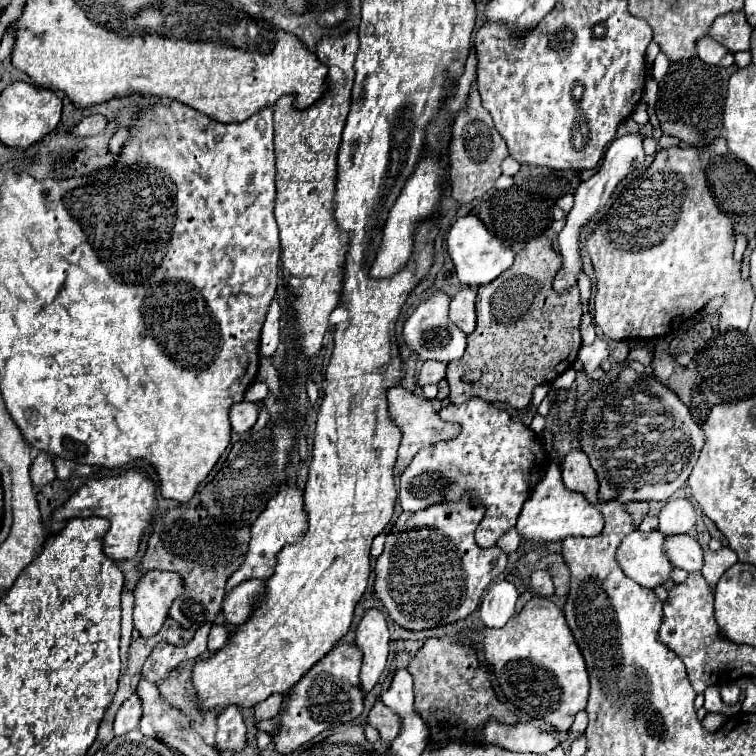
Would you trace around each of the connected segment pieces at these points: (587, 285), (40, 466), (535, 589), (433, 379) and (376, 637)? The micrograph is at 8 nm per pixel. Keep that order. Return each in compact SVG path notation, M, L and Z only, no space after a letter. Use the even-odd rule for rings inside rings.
M581 270L581 278L579 278L579 290L581 290L581 302L583 302L583 310L589 308L589 300L591 300L591 280L589 276Z
M41 452L33 466L31 466L31 482L33 486L43 486L43 484L49 484L55 480L55 466L53 466L53 456L47 454L47 452Z
M537 570L531 574L529 588L533 594L539 594L539 596L553 596L553 592L555 592L553 580L551 580L549 572L545 572L545 570Z
M425 362L421 372L419 372L419 386L425 386L425 384L439 384L443 378L445 378L445 372L447 372L447 364L441 364L441 362Z
M367 610L357 628L357 646L363 650L363 666L359 674L363 694L369 694L385 670L389 656L389 628L379 610Z

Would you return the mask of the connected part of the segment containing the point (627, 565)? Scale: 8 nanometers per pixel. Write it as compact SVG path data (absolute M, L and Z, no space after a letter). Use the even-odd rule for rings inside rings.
M641 530L629 532L625 542L617 548L617 562L623 572L647 588L667 582L671 578L673 564L663 554L663 540L665 536L657 530L649 534Z

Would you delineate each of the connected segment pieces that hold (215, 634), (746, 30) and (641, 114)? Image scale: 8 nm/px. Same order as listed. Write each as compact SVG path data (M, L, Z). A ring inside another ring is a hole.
M213 626L211 628L211 632L209 632L209 650L211 652L215 652L215 650L219 650L223 644L225 644L225 640L229 640L229 634L227 634L227 630L225 630L225 626Z
M743 12L721 14L719 18L715 18L715 22L711 24L711 30L709 30L709 34L717 42L721 42L729 52L749 50L751 32L753 32L753 28L745 20Z
M641 100L639 104L637 104L637 108L633 110L633 114L631 114L631 118L639 124L639 126L645 126L647 122L649 122L649 114L647 114L647 104Z

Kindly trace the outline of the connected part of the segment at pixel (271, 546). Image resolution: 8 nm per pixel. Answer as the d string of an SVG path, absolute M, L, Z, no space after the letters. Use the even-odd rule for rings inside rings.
M281 484L281 488L277 490L277 494L269 500L269 504L265 506L265 512L261 512L261 516L255 520L253 530L251 530L251 544L249 544L249 552L245 556L243 566L229 578L227 582L227 590L235 588L237 584L249 580L249 578L257 578L257 580L267 580L269 574L273 572L273 564L275 564L275 556L277 552L287 544L297 540L297 536L301 536L301 532L305 532L305 504L303 504L303 490L297 484Z

